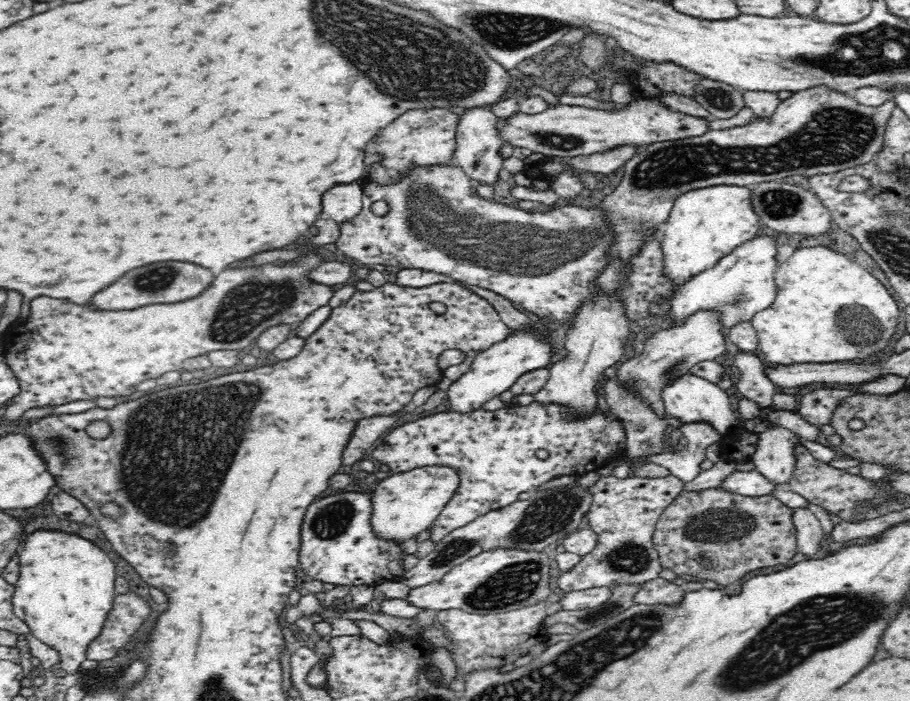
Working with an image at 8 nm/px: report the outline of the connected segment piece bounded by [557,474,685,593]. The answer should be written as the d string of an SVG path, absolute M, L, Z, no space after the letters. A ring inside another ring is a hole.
M613 474L599 478L592 486L586 487L589 494L588 510L584 518L588 526L596 533L596 544L592 552L584 554L580 562L562 573L557 580L557 586L564 592L586 590L596 587L609 587L610 584L636 586L658 579L662 572L663 564L659 559L659 552L654 544L655 526L662 511L672 504L672 500L682 492L685 484L670 474L662 478L626 477L617 478Z

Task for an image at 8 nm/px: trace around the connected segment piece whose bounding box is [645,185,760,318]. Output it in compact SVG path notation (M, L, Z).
M718 185L688 191L680 196L662 227L661 275L668 281L666 293L657 293L648 302L645 314L656 318L670 316L674 310L675 296L696 276L716 268L717 264L736 247L756 238L760 224L751 206L749 187Z

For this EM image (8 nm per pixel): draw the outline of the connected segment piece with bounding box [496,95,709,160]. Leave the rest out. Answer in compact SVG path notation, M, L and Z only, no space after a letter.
M638 95L636 101L611 110L577 105L554 105L538 114L524 114L518 110L506 121L496 118L496 130L501 141L508 142L514 150L524 148L530 153L568 160L576 156L607 152L621 145L642 147L661 141L703 136L709 132L707 123L704 119L672 111L658 98L644 99Z

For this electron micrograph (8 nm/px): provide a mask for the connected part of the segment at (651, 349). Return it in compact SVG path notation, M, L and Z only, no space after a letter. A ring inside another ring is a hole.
M700 308L689 313L684 320L670 328L652 334L646 340L642 354L628 355L628 360L620 365L615 376L617 386L624 394L640 399L654 416L668 420L661 392L670 387L675 380L683 378L698 363L714 361L726 350L726 332L724 333L723 311L717 308Z

